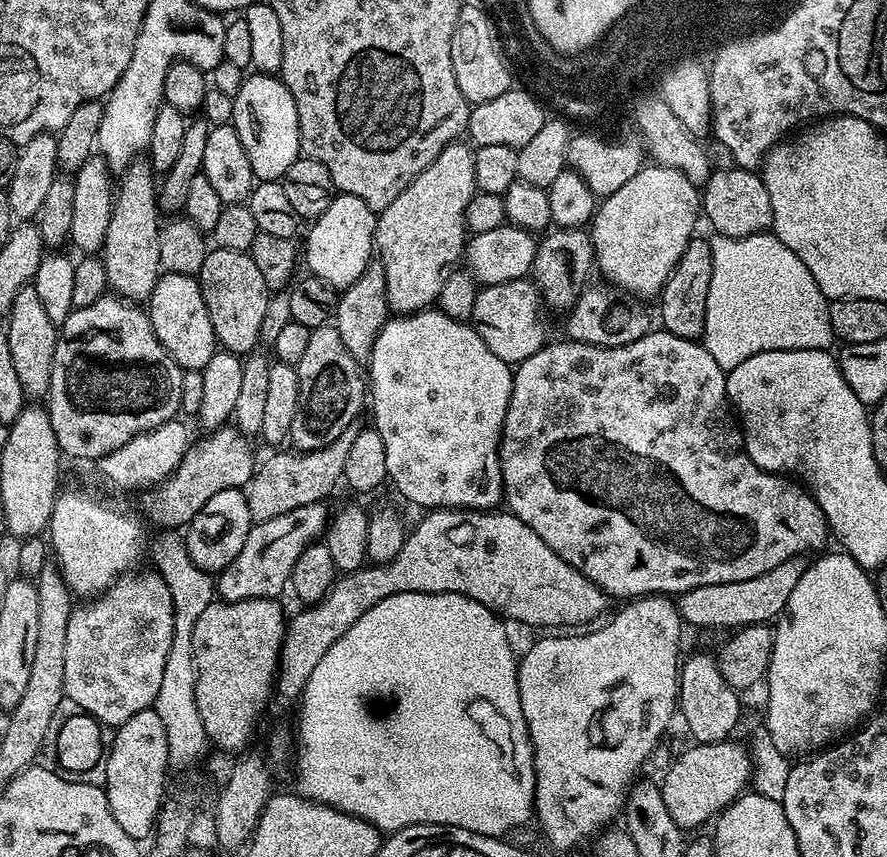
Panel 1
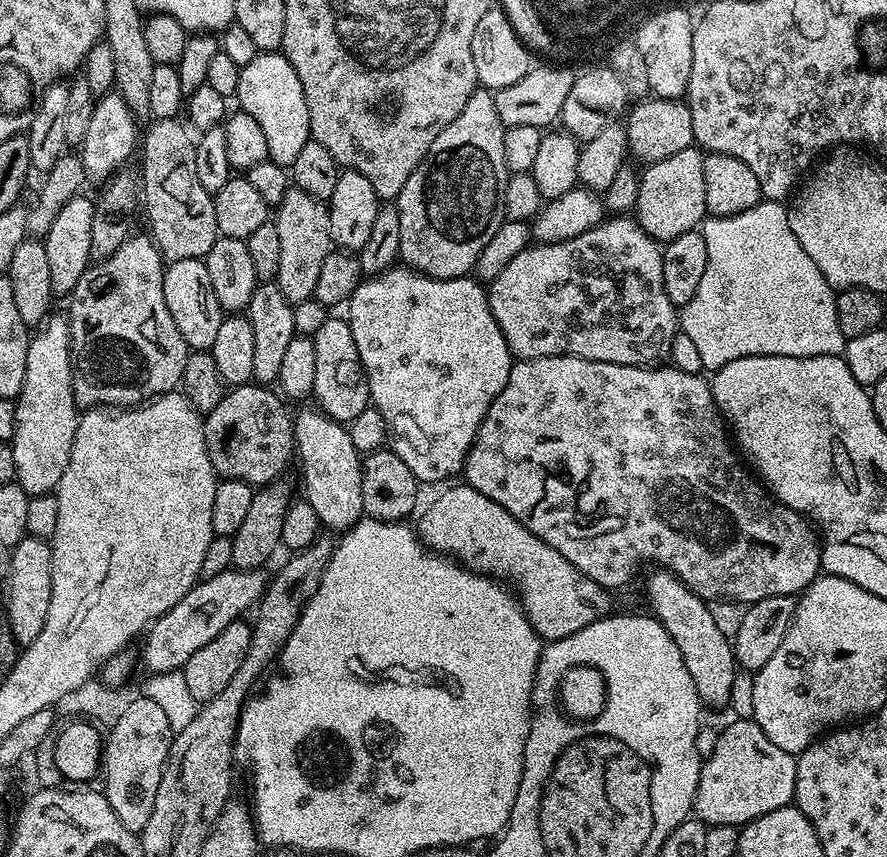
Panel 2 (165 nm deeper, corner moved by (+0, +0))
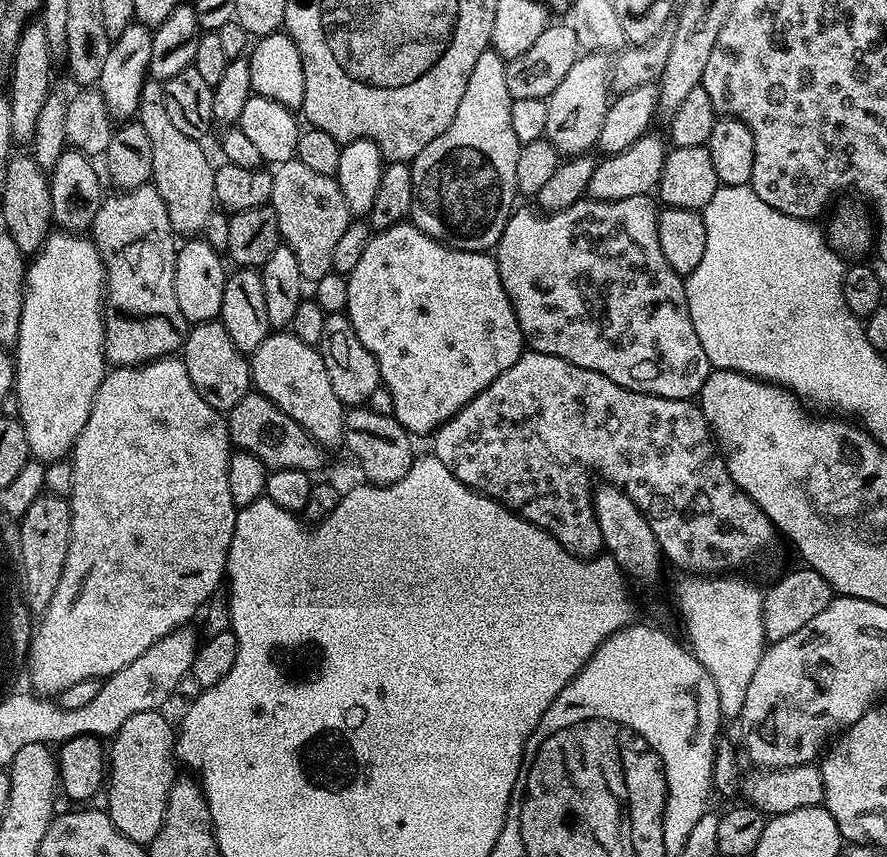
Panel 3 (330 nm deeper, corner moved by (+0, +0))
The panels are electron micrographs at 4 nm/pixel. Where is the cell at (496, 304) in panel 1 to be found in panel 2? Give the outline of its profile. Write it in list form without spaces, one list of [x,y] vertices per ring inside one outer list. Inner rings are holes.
[[[616,214],[611,218],[601,220],[598,226],[586,230],[586,234],[578,234],[578,238],[570,238],[564,242],[553,244],[533,243],[531,246],[522,249],[506,266],[502,266],[502,274],[494,278],[487,285],[486,291],[490,310],[494,314],[494,322],[498,322],[498,330],[502,330],[502,338],[506,338],[508,349],[512,351],[513,357],[521,360],[533,360],[543,356],[577,356],[587,360],[598,362],[618,362],[630,366],[656,366],[668,356],[676,336],[678,340],[678,308],[670,302],[666,294],[666,285],[662,282],[662,258],[664,257],[661,245],[653,236],[648,236],[646,230],[635,218],[628,214]]]

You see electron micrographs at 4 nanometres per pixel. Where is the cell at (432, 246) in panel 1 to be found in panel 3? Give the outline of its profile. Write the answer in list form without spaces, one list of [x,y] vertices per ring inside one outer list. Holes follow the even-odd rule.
[[[483,52],[478,62],[474,62],[474,71],[470,73],[470,82],[466,82],[466,94],[462,94],[462,103],[458,105],[458,114],[454,114],[454,122],[450,122],[448,129],[438,134],[438,138],[434,138],[434,142],[430,142],[430,146],[426,146],[426,150],[410,162],[414,185],[410,222],[422,230],[422,234],[445,244],[447,248],[467,252],[495,249],[517,203],[516,167],[521,144],[514,134],[514,125],[510,123],[513,98],[510,90],[506,90],[507,69],[507,63],[496,52]]]

